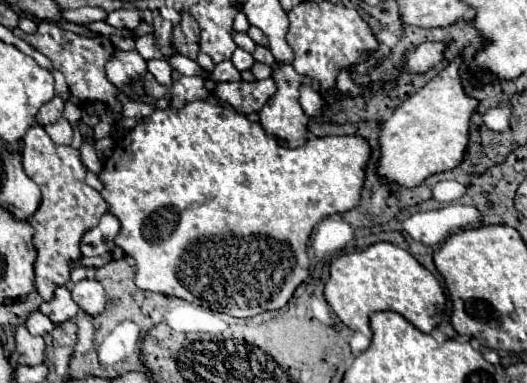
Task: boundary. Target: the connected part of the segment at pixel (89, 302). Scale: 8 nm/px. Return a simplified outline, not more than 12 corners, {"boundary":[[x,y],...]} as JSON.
{"boundary":[[96,279],[72,285],[72,299],[96,317],[104,311],[106,291]]}

